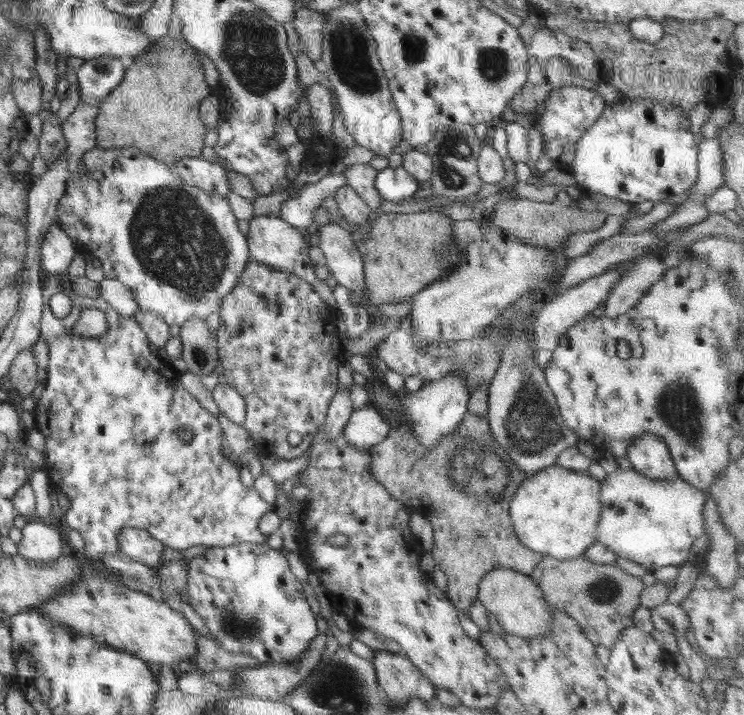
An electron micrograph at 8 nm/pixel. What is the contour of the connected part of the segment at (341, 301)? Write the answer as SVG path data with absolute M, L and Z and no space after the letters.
M342 285L333 288L333 296L337 305L340 329L347 338L358 338L371 324L370 313L364 304L353 304L351 292Z

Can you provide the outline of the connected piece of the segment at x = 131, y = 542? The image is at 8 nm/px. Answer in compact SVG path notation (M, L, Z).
M124 527L117 534L119 551L126 556L156 568L165 561L163 553L165 544L152 538L147 530Z

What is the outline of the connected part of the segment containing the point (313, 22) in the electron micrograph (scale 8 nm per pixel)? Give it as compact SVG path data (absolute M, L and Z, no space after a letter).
M301 6L298 7L291 20L292 26L298 34L298 48L313 62L320 60L321 57L325 21L323 14L323 12Z

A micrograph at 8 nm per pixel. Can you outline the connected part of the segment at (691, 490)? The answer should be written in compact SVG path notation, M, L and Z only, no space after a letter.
M619 467L608 473L601 482L599 499L602 506L597 526L597 542L615 552L618 557L633 560L652 573L663 566L678 567L685 562L697 562L702 566L700 568L702 570L711 546L705 529L704 516L702 516L707 498L706 493L699 491L679 476L659 481L648 478L634 469L625 470Z

